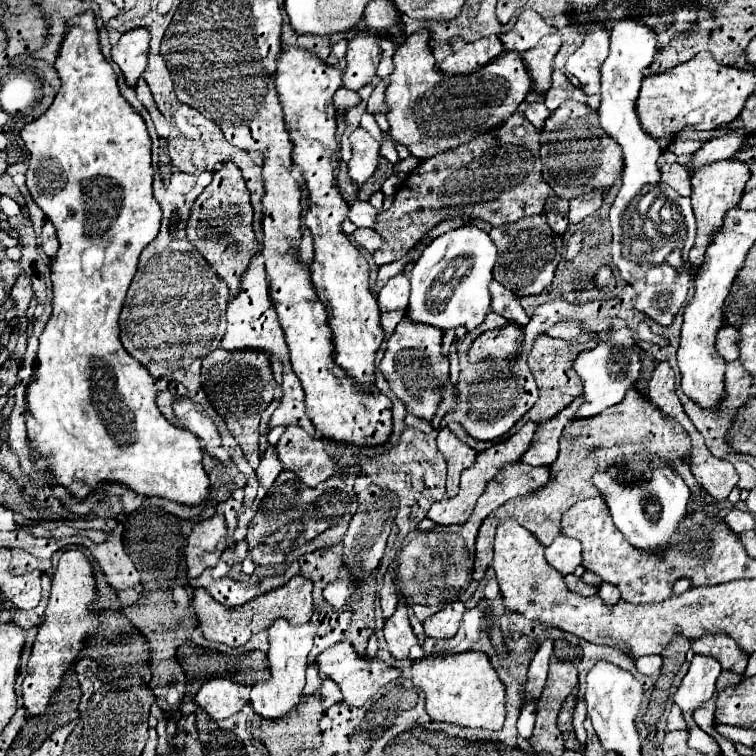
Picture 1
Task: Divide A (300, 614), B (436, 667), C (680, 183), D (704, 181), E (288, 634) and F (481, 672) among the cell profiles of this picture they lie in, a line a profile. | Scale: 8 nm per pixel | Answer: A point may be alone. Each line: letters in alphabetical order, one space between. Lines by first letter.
A
B F
C
D
E

